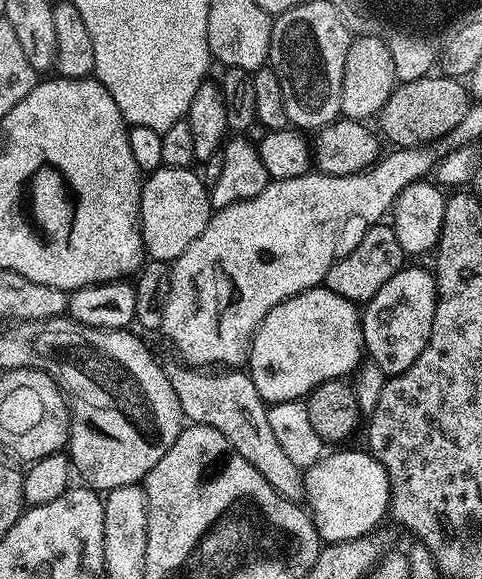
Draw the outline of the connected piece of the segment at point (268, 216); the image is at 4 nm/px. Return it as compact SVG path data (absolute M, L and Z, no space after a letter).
M425 144L418 145L416 148L393 148L390 151L386 158L385 155L378 157L377 161L368 170L361 170L357 174L331 176L320 172L310 172L298 178L286 176L271 180L267 184L267 188L263 188L263 192L259 192L259 196L248 198L243 202L236 202L223 210L216 211L210 217L207 228L203 228L203 232L199 232L199 236L195 236L195 240L191 240L188 248L171 263L173 272L171 296L167 300L167 308L163 316L163 334L166 334L177 345L178 352L189 361L186 363L197 368L244 367L249 361L249 349L253 347L253 337L257 334L257 329L260 328L261 321L267 316L267 312L271 312L271 308L275 308L280 302L295 296L299 292L309 290L313 286L322 285L331 264L335 264L340 258L347 256L347 252L351 252L355 248L355 244L359 244L359 240L363 240L363 236L369 229L378 225L384 219L381 218L384 214L386 217L392 211L393 204L403 192L403 188L407 188L412 182L424 179L439 161L435 150Z

